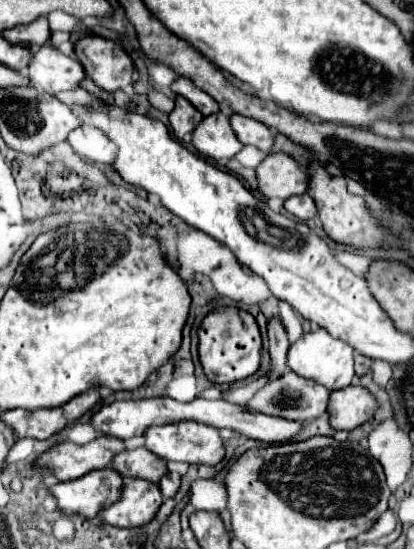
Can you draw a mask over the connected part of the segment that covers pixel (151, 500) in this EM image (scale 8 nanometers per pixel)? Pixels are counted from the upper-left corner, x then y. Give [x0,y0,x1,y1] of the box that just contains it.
[97,479,163,527]

